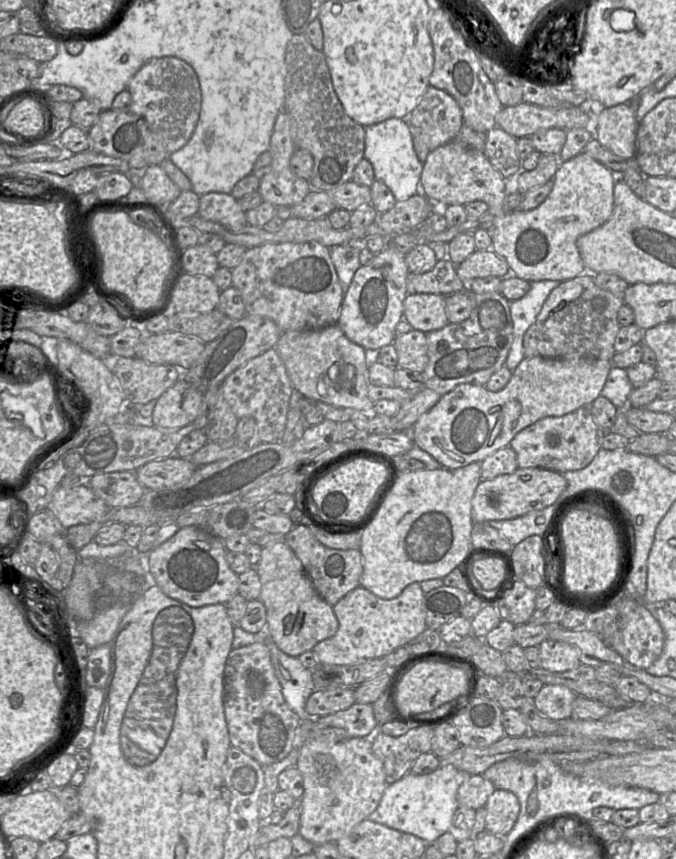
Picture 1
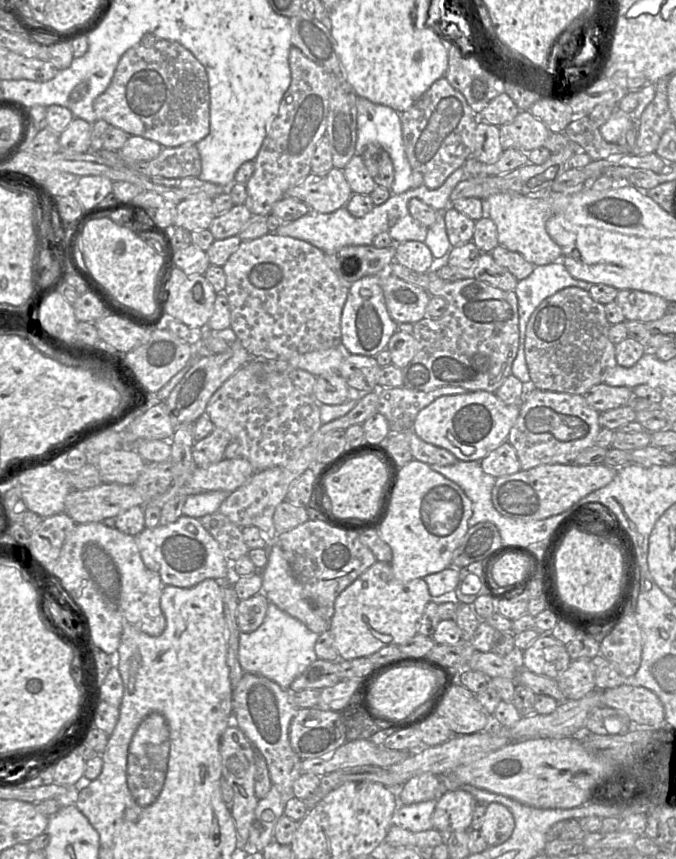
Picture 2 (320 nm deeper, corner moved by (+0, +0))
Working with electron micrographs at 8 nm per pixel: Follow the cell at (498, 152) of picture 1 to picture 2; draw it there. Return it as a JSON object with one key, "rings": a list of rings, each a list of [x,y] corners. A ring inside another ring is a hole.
{"rings":[[[479,120],[474,132],[472,157],[484,164],[492,164],[500,158],[503,151],[499,127]]]}

